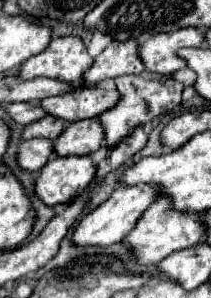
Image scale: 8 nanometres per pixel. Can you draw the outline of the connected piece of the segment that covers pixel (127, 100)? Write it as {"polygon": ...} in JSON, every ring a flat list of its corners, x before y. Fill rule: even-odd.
{"polygon":[[124,75,114,79,116,81,116,89,120,93,118,105,110,107,106,113,98,115,98,121,104,129,104,147,112,147,116,145,122,137,126,137,126,133,132,133,138,125,152,121,158,115,170,113,174,107,180,105,180,95,184,85,170,79,170,77,156,77,156,79,144,79,140,75]]}

